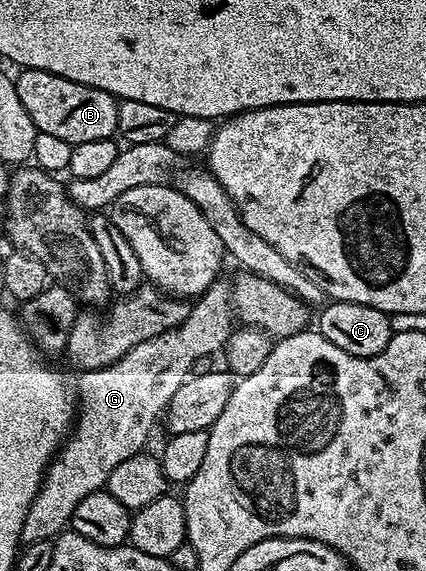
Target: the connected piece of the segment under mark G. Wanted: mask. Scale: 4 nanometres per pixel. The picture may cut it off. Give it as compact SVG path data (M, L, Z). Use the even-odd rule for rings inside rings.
M218 278L213 281L207 290L203 292L203 295L198 297L190 305L189 311L184 315L183 321L179 323L178 328L169 330L168 332L162 332L161 334L154 336L153 338L141 342L137 346L133 346L133 350L126 352L115 364L109 365L107 368L102 368L96 372L80 371L79 375L79 388L77 384L77 415L73 421L73 427L66 440L63 441L58 452L55 453L55 459L52 460L51 465L47 467L47 472L43 475L43 484L39 488L37 498L33 498L33 506L29 506L29 514L25 514L25 526L21 526L21 541L23 544L32 544L38 540L51 540L64 531L71 523L71 515L73 510L77 510L77 502L81 502L81 498L89 498L89 494L106 489L107 479L109 474L113 474L113 470L117 470L117 466L121 466L121 462L125 462L125 458L133 458L140 455L144 451L143 448L147 444L147 439L151 436L151 431L155 428L155 423L160 423L161 417L167 411L167 404L173 398L173 394L177 394L177 390L181 390L181 386L186 384L189 377L192 375L195 360L203 360L210 352L215 354L222 353L225 342L231 337L233 331L233 305L231 303L231 290L232 285L227 284L223 278Z

